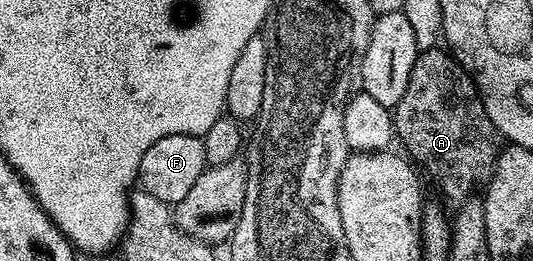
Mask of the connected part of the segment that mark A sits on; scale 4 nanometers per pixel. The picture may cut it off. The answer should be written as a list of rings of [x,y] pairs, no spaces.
[[[435,46],[417,54],[414,69],[410,69],[406,93],[402,93],[402,101],[398,101],[394,108],[395,138],[404,142],[403,150],[407,158],[423,172],[426,179],[428,174],[429,181],[446,198],[453,199],[453,204],[459,205],[475,192],[472,190],[479,183],[481,186],[491,179],[492,169],[502,150],[502,137],[486,113],[480,92],[476,90],[476,82],[447,50],[440,50],[439,46]]]

